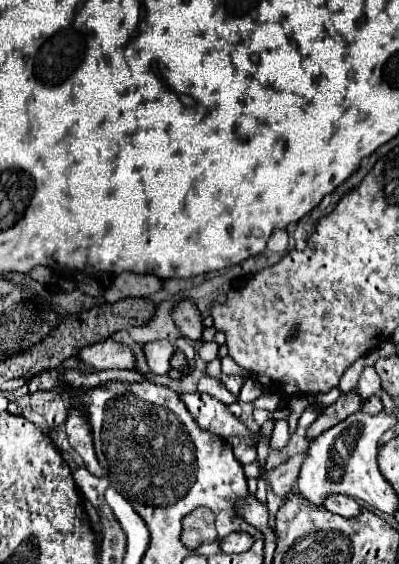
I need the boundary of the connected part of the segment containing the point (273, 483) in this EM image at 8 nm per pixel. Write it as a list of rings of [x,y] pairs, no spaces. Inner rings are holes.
[[[295,455],[283,465],[275,467],[273,471],[267,471],[267,467],[261,465],[261,479],[271,487],[271,491],[277,497],[285,497],[295,487],[295,477],[299,477],[299,465],[303,463],[303,455]]]

